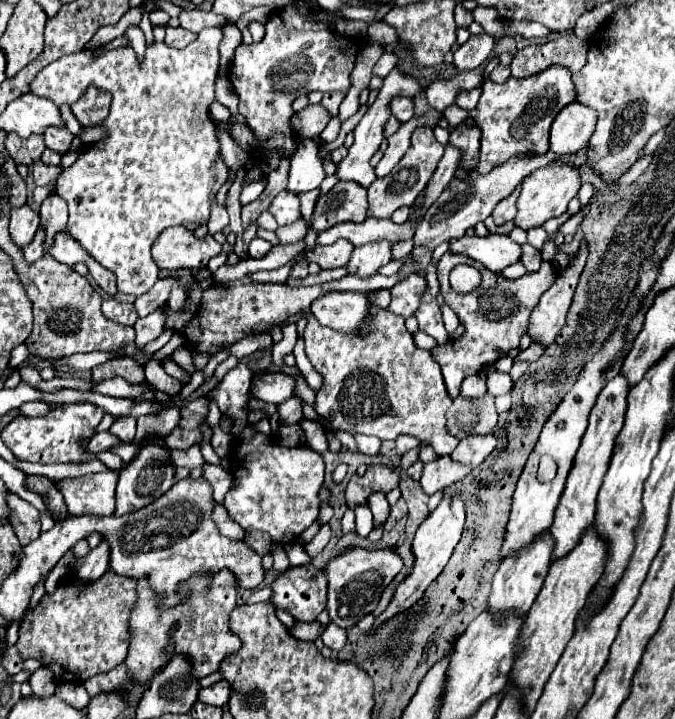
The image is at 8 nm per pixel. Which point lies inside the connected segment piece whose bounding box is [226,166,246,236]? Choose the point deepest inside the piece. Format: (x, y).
(233, 205)

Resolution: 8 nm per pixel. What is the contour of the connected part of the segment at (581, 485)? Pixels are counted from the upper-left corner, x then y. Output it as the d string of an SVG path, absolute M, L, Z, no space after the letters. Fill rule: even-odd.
M618 374L606 388L600 392L594 412L590 412L590 424L582 436L582 444L578 450L578 456L574 458L574 466L570 470L570 476L566 480L566 488L562 494L562 500L556 508L554 524L550 528L554 540L556 540L556 550L554 550L554 560L568 554L588 528L588 524L594 522L594 508L596 508L596 498L602 486L602 480L606 476L606 468L610 464L610 456L614 454L614 440L618 432L622 430L624 424L624 412L626 412L626 396L628 396L628 378L624 374Z

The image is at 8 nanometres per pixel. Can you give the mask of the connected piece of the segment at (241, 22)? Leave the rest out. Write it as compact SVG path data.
M260 6L253 8L252 10L242 14L240 18L236 21L236 25L242 34L242 41L244 44L251 44L252 39L250 37L250 32L248 31L248 24L251 21L258 21L265 24L270 17L272 10L268 6Z

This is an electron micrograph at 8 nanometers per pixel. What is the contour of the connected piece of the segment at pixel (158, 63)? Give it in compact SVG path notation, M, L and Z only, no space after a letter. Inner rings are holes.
M204 28L198 38L188 44L186 48L178 50L178 48L172 48L168 46L166 42L152 42L152 44L146 44L146 54L142 60L138 60L134 48L130 44L126 46L120 46L120 48L114 48L114 50L108 50L100 56L92 56L90 50L80 50L76 54L68 54L68 56L62 56L58 60L54 60L52 64L48 64L46 68L42 68L36 78L30 82L30 92L36 94L36 96L42 96L42 98L48 98L52 100L58 108L68 104L72 106L76 100L80 100L86 90L90 86L94 86L96 90L100 92L108 92L112 94L112 104L110 104L110 114L98 124L100 128L106 130L106 136L98 142L94 142L90 148L86 148L84 152L78 154L78 160L64 168L62 176L58 178L58 184L56 184L56 194L62 196L66 202L68 202L68 208L70 208L70 220L68 220L68 234L72 238L76 238L102 266L106 266L108 270L112 270L116 274L116 284L118 284L118 292L122 294L132 294L132 296L142 296L146 294L158 280L160 280L160 268L156 266L156 262L152 260L152 254L150 254L150 248L154 244L154 240L158 238L158 234L164 230L164 228L170 228L170 226L178 226L178 224L186 224L186 222L192 222L196 226L202 226L208 222L210 218L210 210L212 210L212 204L220 192L220 188L224 184L230 182L230 168L226 166L224 158L222 158L222 152L220 152L220 140L218 140L218 132L216 132L216 124L210 116L210 104L216 100L214 96L214 90L216 90L216 78L218 78L218 68L220 68L220 44L222 44L222 30L220 28Z

